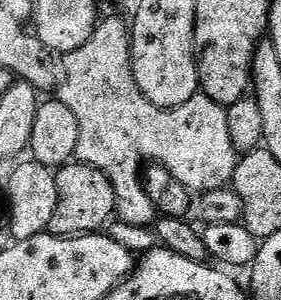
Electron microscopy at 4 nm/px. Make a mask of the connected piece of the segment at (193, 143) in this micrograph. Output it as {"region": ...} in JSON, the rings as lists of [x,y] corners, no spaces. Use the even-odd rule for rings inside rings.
{"region":[[[108,16],[104,20],[103,17],[97,23],[94,34],[86,42],[82,42],[78,50],[67,53],[63,60],[64,68],[62,64],[62,75],[58,80],[58,98],[63,104],[70,106],[70,110],[74,110],[74,118],[78,118],[75,159],[81,164],[97,168],[106,176],[110,186],[114,188],[115,215],[118,220],[120,216],[122,223],[129,224],[132,228],[153,227],[154,209],[141,184],[142,165],[145,162],[164,167],[192,194],[213,192],[231,185],[232,175],[236,173],[238,153],[234,142],[230,142],[227,107],[203,94],[190,98],[190,102],[184,102],[177,108],[154,106],[134,82],[130,24],[127,19],[119,20],[116,16]]]}

